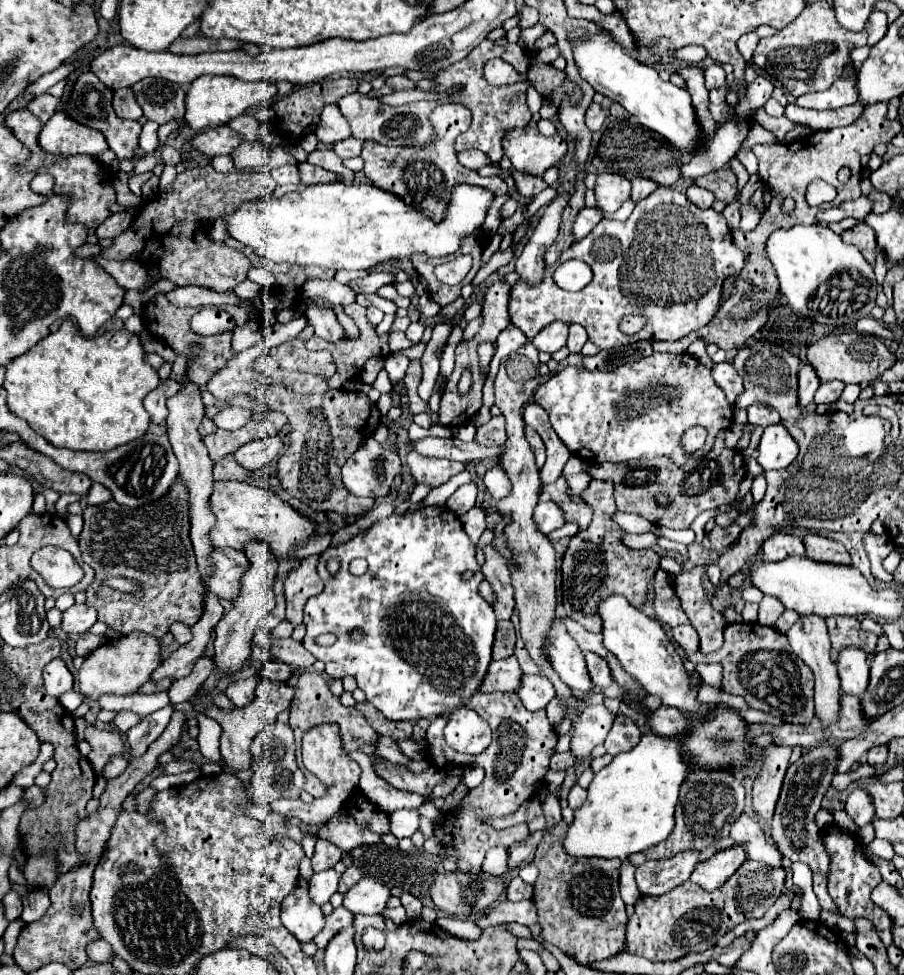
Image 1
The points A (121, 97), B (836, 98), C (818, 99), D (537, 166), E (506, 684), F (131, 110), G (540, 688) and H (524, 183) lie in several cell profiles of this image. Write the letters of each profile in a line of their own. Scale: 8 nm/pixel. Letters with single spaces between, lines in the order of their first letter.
A F
B C
D
E
G
H

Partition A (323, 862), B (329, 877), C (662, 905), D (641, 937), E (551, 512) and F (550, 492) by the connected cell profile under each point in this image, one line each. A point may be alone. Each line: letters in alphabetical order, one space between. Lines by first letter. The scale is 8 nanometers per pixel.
A
B
C D
E
F

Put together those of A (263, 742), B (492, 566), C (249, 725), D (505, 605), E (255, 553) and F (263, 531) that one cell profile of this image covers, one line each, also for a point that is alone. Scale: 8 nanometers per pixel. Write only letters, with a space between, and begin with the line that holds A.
A
B D
C
E
F

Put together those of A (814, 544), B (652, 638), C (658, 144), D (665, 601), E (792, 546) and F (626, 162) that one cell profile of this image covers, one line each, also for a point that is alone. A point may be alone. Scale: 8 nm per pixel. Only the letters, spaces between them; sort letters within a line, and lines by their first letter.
A
B
C F
D
E

